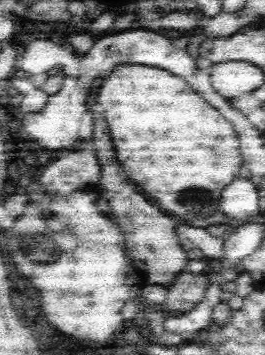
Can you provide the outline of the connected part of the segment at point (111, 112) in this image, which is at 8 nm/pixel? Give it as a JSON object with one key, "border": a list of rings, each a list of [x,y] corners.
{"border":[[[123,63],[99,83],[98,99],[104,108],[102,115],[109,125],[114,150],[125,175],[155,201],[155,206],[179,217],[179,221],[187,225],[197,227],[199,221],[213,217],[219,209],[223,189],[238,177],[241,169],[240,141],[231,122],[191,89],[184,78],[169,73],[169,70]]]}

